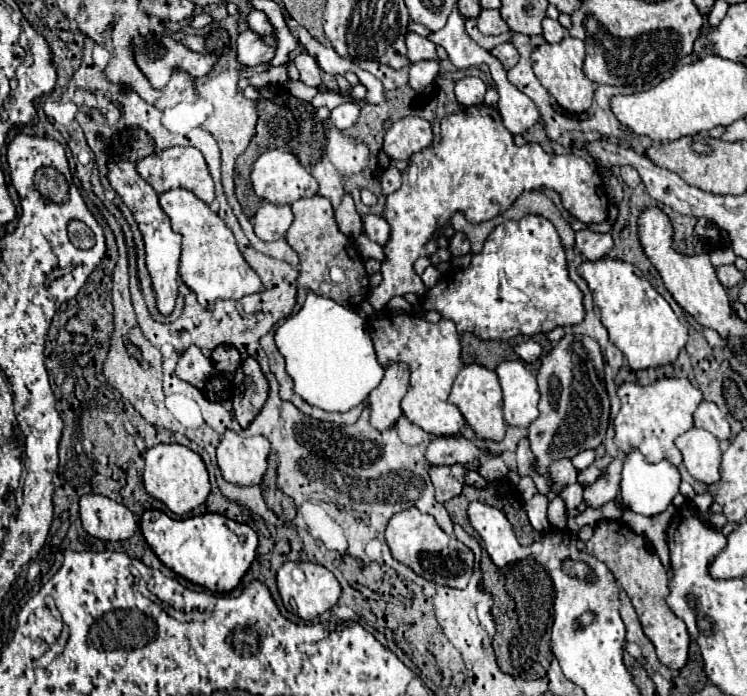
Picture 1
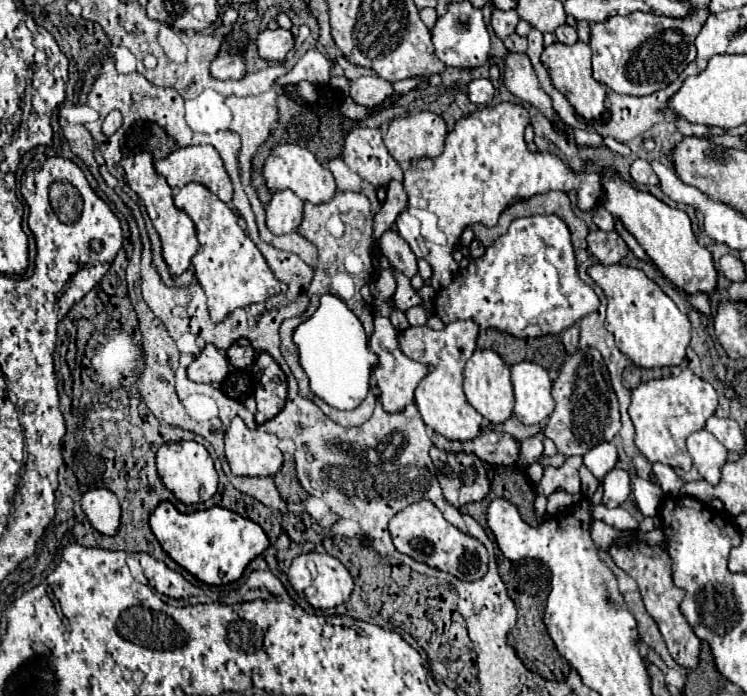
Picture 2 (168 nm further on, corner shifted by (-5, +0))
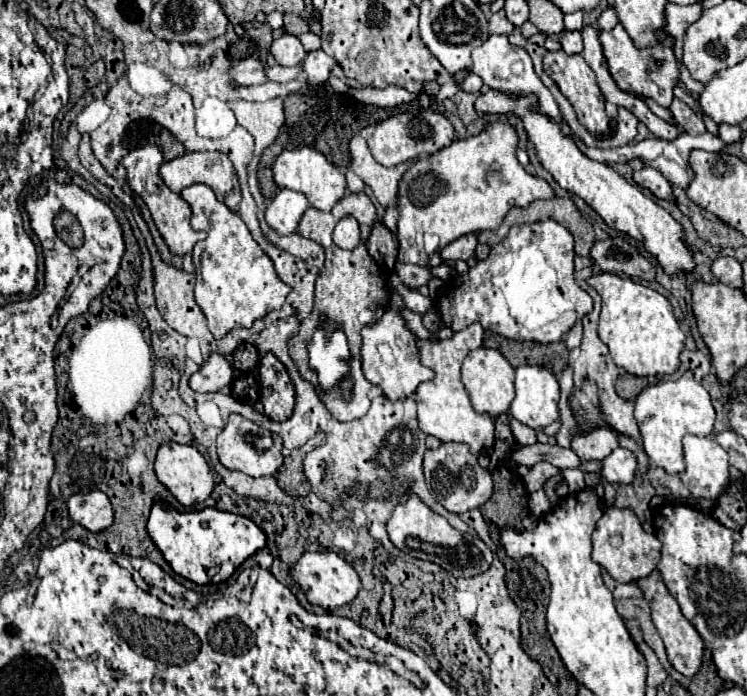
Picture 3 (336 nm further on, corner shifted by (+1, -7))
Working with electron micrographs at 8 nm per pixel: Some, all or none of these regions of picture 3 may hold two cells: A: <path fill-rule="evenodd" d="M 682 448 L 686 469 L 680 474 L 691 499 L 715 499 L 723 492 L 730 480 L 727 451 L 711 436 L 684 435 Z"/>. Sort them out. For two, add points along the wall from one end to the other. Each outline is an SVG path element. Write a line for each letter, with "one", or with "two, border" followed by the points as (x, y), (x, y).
A: one

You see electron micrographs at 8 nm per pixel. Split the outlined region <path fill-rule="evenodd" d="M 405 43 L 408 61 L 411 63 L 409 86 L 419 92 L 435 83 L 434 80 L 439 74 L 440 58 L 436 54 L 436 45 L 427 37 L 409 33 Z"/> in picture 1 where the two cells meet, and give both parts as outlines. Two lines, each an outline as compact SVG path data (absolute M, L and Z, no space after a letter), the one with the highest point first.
M409 33L405 43L409 63L420 62L421 60L440 61L438 54L436 54L436 45L430 42L427 37L419 36L416 33Z
M421 60L420 62L411 63L409 69L409 86L416 90L422 91L428 85L435 83L435 78L439 71L439 62L432 60Z

